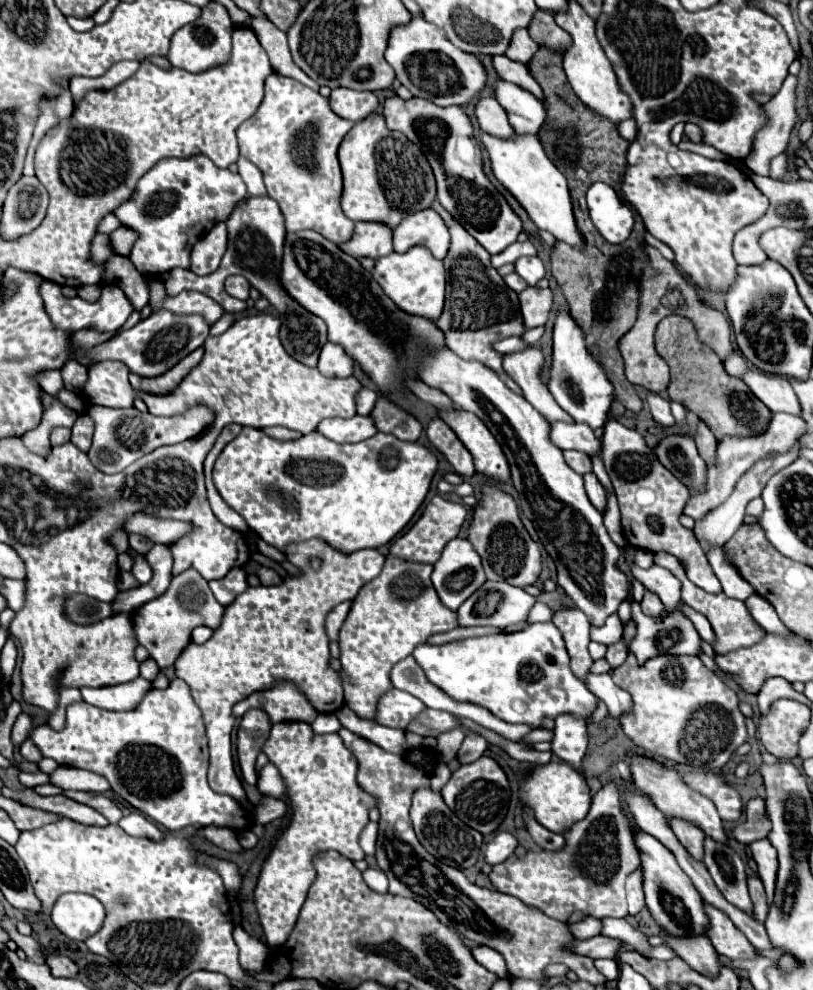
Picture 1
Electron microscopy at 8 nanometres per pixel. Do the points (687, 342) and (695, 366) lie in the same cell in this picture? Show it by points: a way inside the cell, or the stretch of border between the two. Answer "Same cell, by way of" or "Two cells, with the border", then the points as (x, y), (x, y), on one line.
Same cell, by way of (686, 355)

